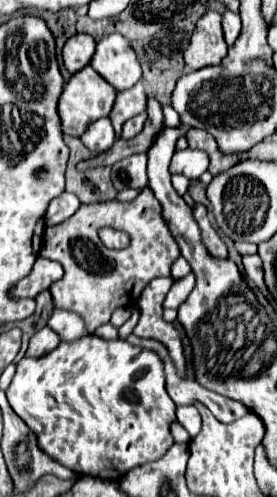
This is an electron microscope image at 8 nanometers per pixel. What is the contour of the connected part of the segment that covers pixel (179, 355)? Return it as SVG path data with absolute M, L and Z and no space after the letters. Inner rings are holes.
M156 278L144 288L144 294L138 300L140 320L134 328L134 334L138 338L154 338L162 342L168 348L178 374L186 378L186 358L180 332L174 324L166 322L163 318L163 302L172 282L172 278Z

